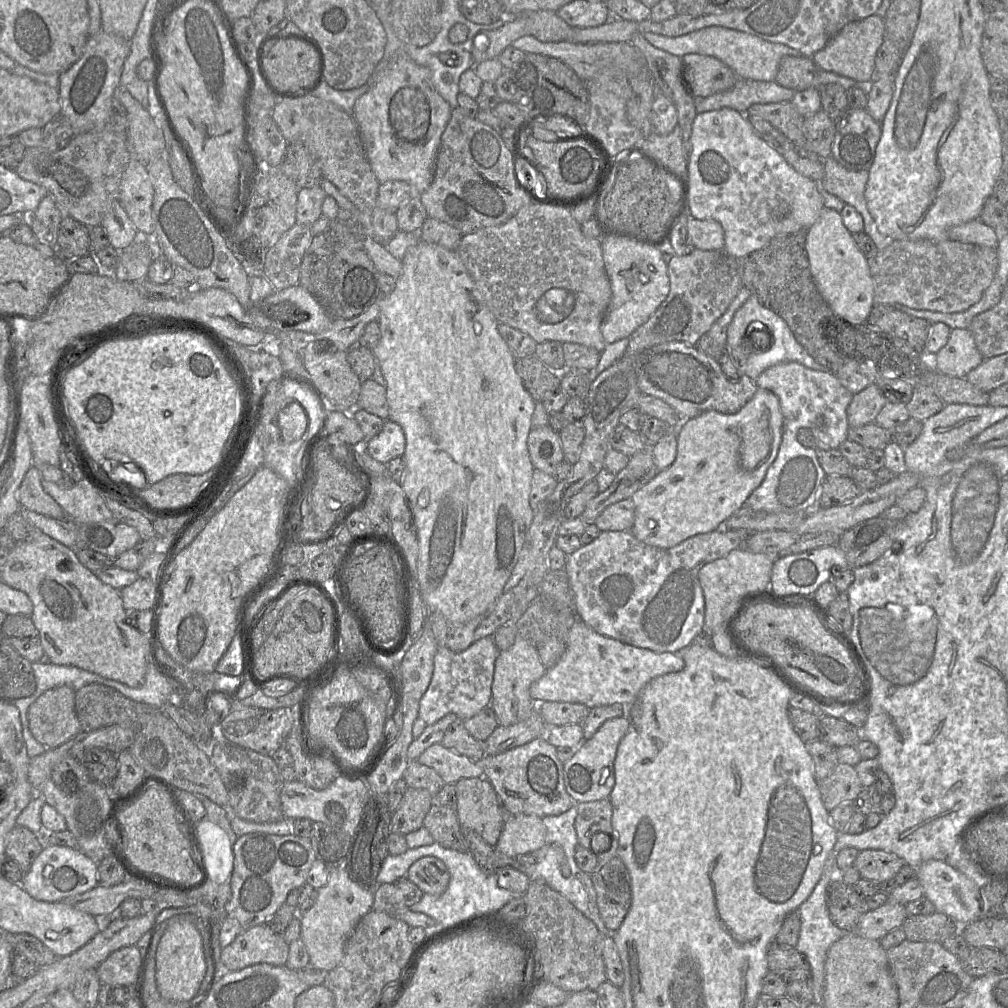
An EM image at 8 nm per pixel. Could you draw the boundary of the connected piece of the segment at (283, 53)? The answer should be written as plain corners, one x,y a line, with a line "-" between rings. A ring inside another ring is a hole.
297,39
269,42
264,48
262,64
271,83
281,91
314,87
319,81
318,51

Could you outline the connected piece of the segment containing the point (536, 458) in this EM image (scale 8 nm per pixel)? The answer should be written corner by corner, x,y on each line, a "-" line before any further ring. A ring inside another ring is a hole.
549,425
532,428
528,436
528,450
534,469
556,477
556,470
564,460
558,432

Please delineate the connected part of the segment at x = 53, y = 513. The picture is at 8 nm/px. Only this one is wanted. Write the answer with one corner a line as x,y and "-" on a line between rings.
32,466
26,473
18,490
20,507
57,520
67,520
62,507
42,487
39,469

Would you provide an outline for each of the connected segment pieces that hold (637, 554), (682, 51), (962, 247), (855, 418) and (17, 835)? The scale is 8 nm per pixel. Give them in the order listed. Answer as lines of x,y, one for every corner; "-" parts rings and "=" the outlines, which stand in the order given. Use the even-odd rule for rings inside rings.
714,530
665,549
641,542
631,531
602,531
594,541
570,554
565,564
578,617
597,633
635,647
658,653
679,652
691,645
703,631
705,599
699,581
700,569
742,547
750,534
747,531
=
709,26
686,35
667,37
650,32
642,34
652,46
683,57
686,54
712,56
726,64
740,79
755,81
774,81
779,63
784,56
801,56
800,52
790,46
763,40
757,36
722,26
=
894,240
869,259
874,283
874,303
901,304
917,310
962,312
978,303
998,268
996,248
958,241
=
876,383
854,394
846,411
849,426
860,427
874,423
887,402
=
16,825
6,836
5,840
5,854
7,858
11,858
14,860
20,867
21,869
26,872
34,862
34,860
38,857
38,855
42,852
43,848
46,846
55,846
55,845
43,845
35,833
33,833
31,830
29,830
26,827

